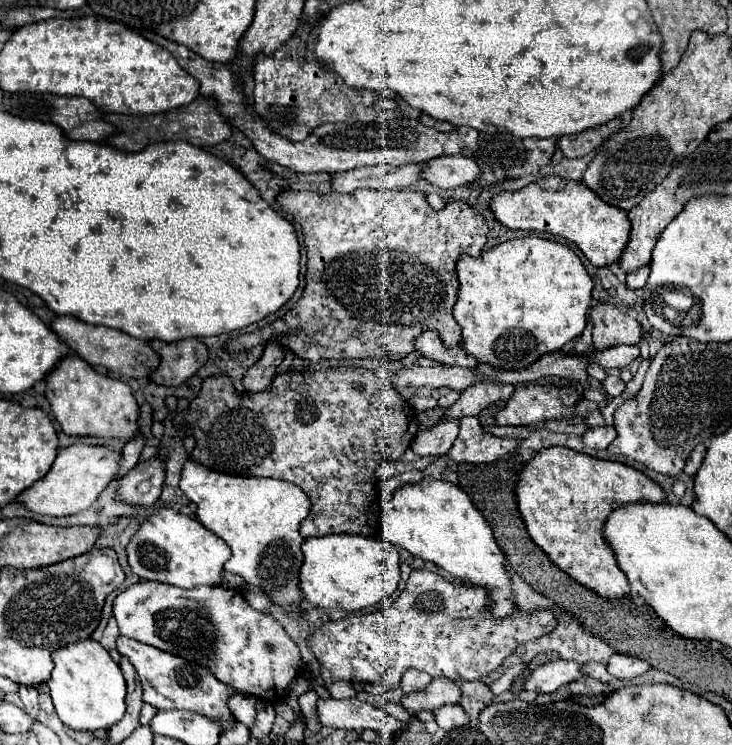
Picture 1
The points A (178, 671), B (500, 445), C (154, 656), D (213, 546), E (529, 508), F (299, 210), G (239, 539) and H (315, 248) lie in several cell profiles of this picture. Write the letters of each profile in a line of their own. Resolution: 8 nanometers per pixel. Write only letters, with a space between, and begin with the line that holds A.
A C
B
D
E
F H
G

